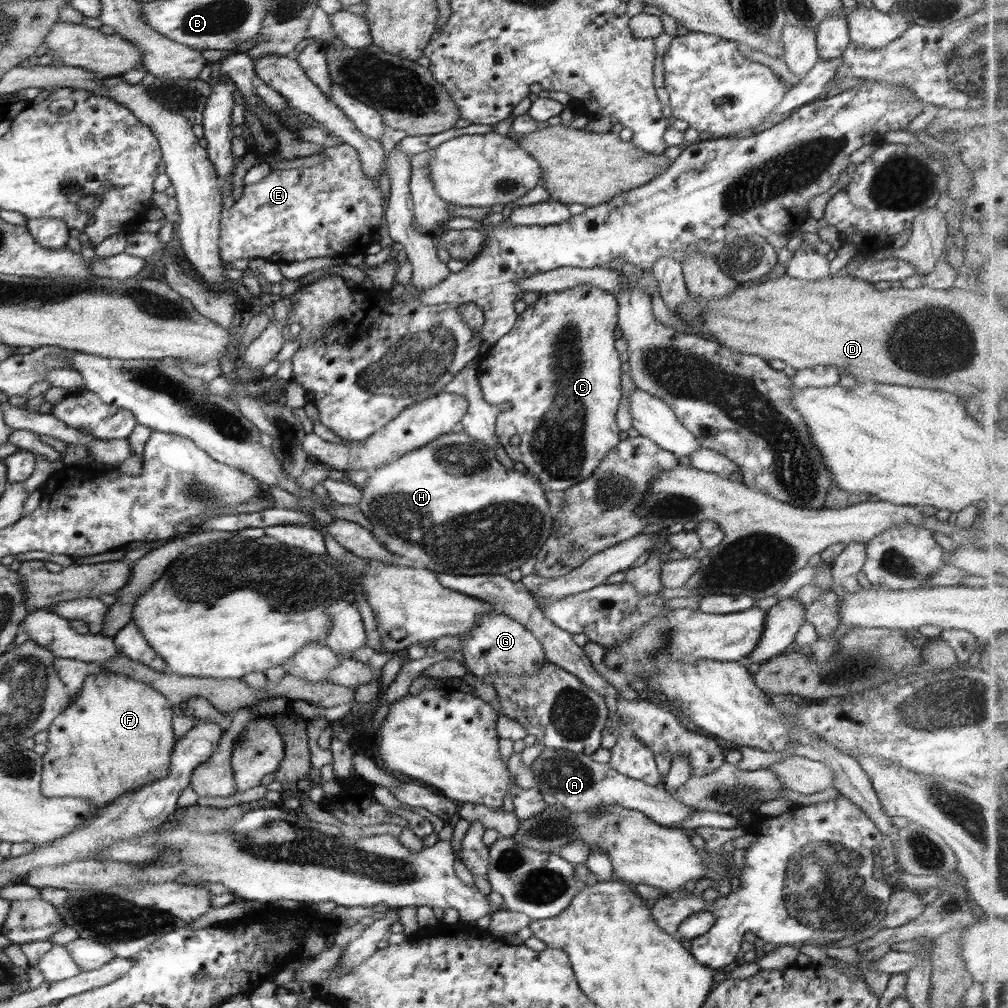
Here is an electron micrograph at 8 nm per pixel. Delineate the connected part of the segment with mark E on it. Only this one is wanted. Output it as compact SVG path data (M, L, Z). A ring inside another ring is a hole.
M337 143L333 147L326 148L323 152L316 154L325 154L328 159L320 165L312 167L300 167L290 168L286 170L274 169L268 176L262 179L257 184L248 184L244 186L242 190L242 196L229 209L226 208L221 212L220 221L220 236L219 236L219 253L220 258L224 263L236 262L238 258L263 258L268 262L274 262L274 264L284 264L292 262L300 262L300 260L306 260L307 258L322 258L323 256L342 256L343 258L350 259L352 254L365 254L366 248L370 246L375 240L376 232L381 227L382 218L384 218L384 199L386 197L385 183L381 186L376 186L369 176L364 172L362 168L362 159L359 152L349 144Z

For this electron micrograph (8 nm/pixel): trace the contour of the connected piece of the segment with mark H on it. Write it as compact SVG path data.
M463 431L458 433L445 433L435 438L424 448L406 453L402 458L391 460L386 465L369 471L369 479L362 487L362 498L358 506L362 514L369 519L372 526L372 534L390 552L401 558L405 563L422 566L435 573L458 574L476 576L482 574L503 574L506 575L514 568L520 568L530 558L536 557L545 540L552 534L553 517L550 512L550 504L544 493L545 485L530 475L530 471L518 472L506 460L500 460L495 452L492 452L486 444L474 440Z

